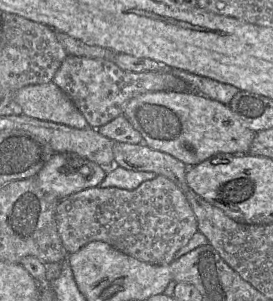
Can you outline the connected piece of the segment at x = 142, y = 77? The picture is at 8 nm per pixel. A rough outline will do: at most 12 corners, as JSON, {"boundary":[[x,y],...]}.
{"boundary":[[68,55],[52,82],[90,128],[135,96],[195,91],[165,71]]}

